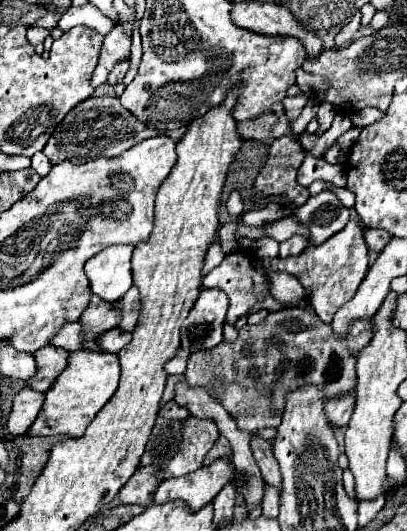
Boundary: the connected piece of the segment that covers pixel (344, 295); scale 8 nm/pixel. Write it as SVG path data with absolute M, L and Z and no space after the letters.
M349 220L349 224L327 242L319 246L309 246L299 256L291 256L285 260L275 258L271 268L297 276L305 290L305 298L315 308L315 314L321 318L321 322L329 324L335 312L355 296L359 284L369 270L369 250L363 238L363 226L357 220Z

